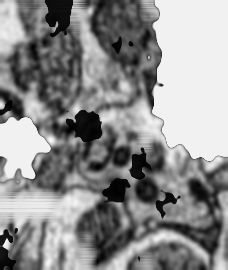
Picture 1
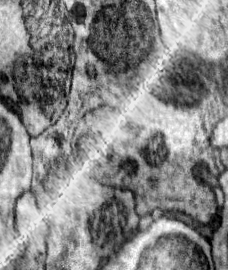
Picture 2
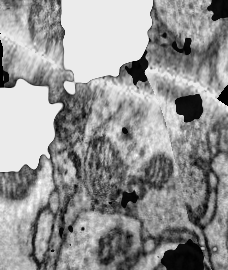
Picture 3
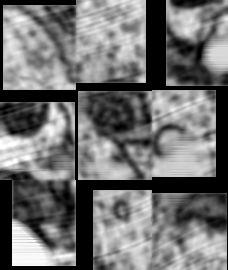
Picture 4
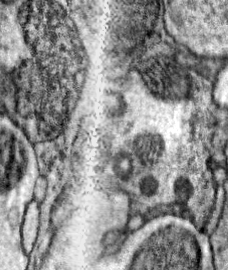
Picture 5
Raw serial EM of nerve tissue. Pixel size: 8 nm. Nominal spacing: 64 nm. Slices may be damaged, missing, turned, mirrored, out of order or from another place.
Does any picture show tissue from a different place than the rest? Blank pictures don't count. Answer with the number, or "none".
4

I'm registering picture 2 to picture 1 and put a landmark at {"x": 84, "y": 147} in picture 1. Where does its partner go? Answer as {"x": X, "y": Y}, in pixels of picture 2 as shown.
{"x": 81, "y": 151}

